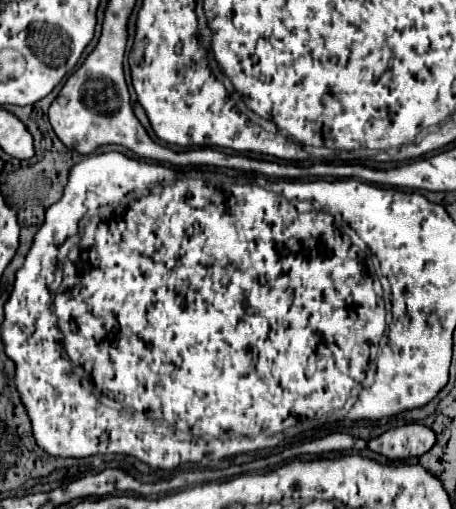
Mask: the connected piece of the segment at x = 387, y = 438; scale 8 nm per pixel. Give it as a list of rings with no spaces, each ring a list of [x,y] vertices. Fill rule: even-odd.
[[[403,425],[389,429],[377,439],[371,439],[367,447],[391,461],[421,457],[427,453],[435,443],[435,433],[425,425]]]

